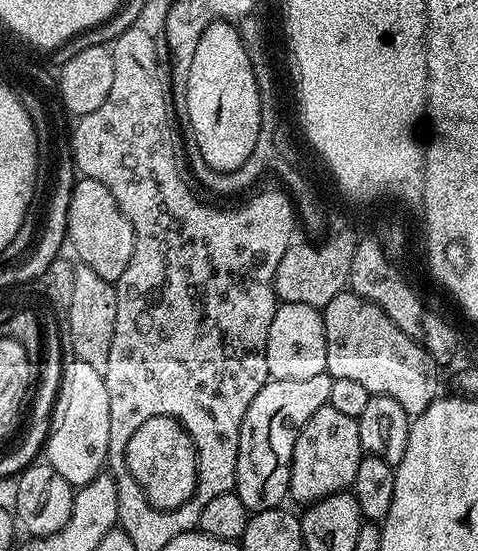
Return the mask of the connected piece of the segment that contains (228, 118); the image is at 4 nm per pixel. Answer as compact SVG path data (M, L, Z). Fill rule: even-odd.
M216 23L207 28L201 35L201 43L195 45L193 51L193 64L191 64L191 120L193 128L199 129L199 145L203 145L203 157L211 161L211 165L216 165L219 169L231 169L231 165L239 165L239 161L247 158L247 153L251 153L251 145L255 145L255 125L259 125L259 109L255 109L258 101L261 100L255 72L251 66L251 54L245 41L239 38L239 33L231 23Z

